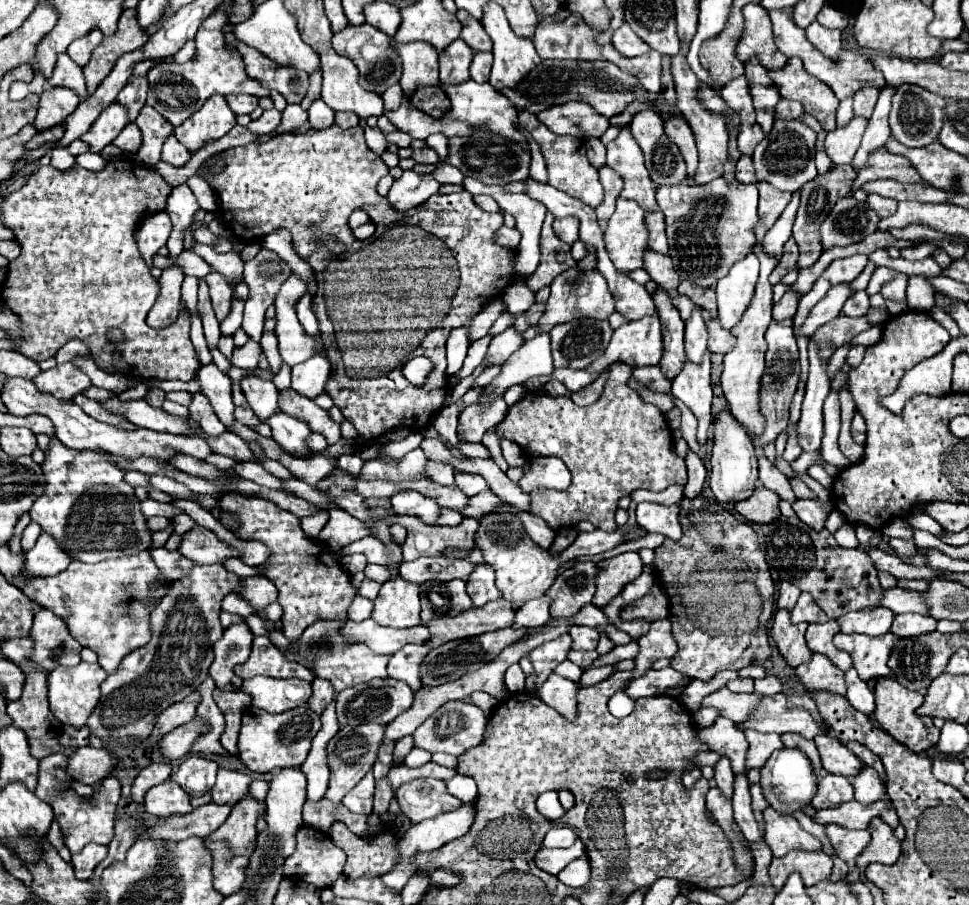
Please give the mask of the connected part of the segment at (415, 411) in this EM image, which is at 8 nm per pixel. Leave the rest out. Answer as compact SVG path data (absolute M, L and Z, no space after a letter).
M434 327L422 339L422 355L432 361L434 369L428 375L428 379L424 381L424 385L418 385L418 387L404 379L400 367L396 367L394 371L388 371L386 375L374 377L374 379L350 379L346 375L346 369L342 369L342 361L338 363L336 371L332 371L332 375L330 375L330 383L326 385L326 391L332 397L334 405L342 411L342 415L346 411L344 417L348 421L352 421L354 429L358 431L358 439L354 443L356 447L360 443L374 441L396 427L406 427L406 429L414 429L414 431L424 429L430 423L430 419L446 405L448 383L446 383L446 349L444 347L446 347L448 335L450 335L450 329Z

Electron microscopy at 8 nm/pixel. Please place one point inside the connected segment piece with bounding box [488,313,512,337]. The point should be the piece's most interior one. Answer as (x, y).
(503, 321)

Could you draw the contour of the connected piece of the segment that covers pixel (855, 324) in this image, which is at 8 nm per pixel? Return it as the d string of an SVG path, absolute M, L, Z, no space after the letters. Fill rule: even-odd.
M840 315L834 321L822 325L812 335L812 339L818 339L818 347L822 347L822 355L826 355L826 363L828 363L828 359L832 357L832 353L838 347L846 345L852 337L856 337L860 331L866 331L870 327L872 327L872 323L868 321L868 317L863 316L852 319L852 317Z

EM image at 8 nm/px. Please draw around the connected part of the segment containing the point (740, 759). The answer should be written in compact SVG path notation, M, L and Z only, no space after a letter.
M718 717L712 723L712 727L698 729L698 737L708 749L712 749L720 755L726 755L732 761L734 773L746 771L744 759L746 759L746 751L748 751L748 741L746 741L744 733L736 729L734 723L730 723L724 717Z

